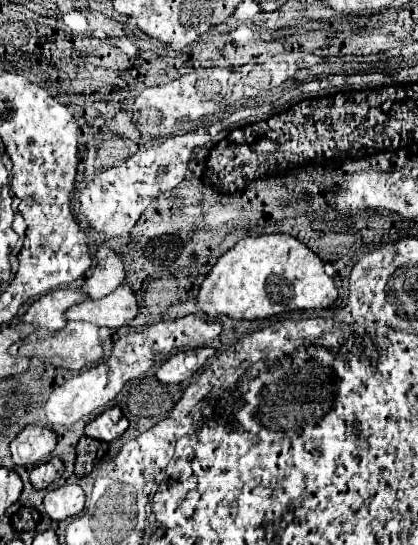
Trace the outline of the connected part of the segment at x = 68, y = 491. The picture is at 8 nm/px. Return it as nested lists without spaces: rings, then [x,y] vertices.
[[[63,485],[45,495],[43,507],[51,519],[63,521],[79,515],[83,511],[83,503],[85,503],[85,493],[79,485]]]

